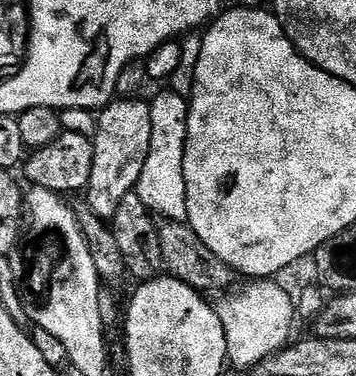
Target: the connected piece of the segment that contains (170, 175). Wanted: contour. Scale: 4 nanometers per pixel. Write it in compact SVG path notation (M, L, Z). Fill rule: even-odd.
M191 33L181 40L182 52L180 65L168 81L168 87L174 91L164 91L151 98L152 145L136 193L146 208L163 220L187 220L187 182L184 181L184 149L187 139L187 114L190 111L189 99L194 92L196 81L196 61L200 61L202 35Z

